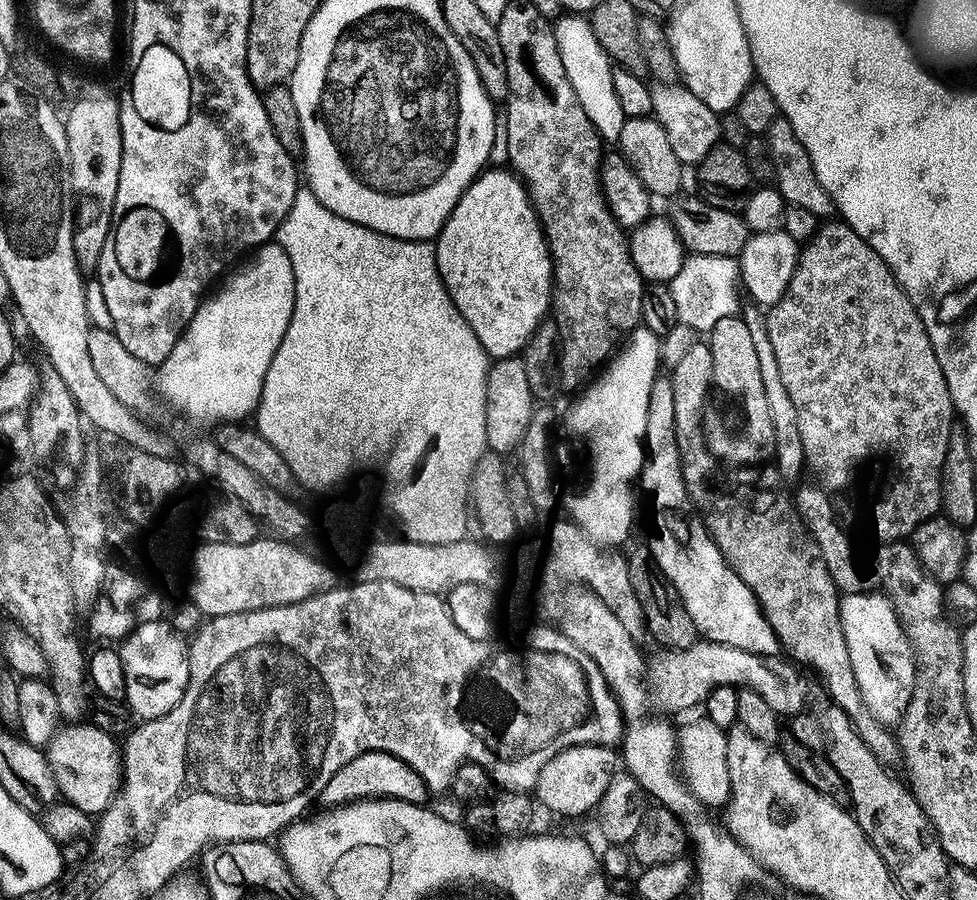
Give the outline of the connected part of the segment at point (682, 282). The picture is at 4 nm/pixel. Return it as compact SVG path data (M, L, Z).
M696 253L687 255L681 270L669 284L671 293L674 294L678 322L690 326L697 333L709 333L719 319L735 315L739 311L736 294L738 281L739 263L733 257Z

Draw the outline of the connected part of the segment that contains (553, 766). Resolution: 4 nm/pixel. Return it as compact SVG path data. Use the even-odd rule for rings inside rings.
M580 744L560 752L553 760L546 762L536 779L534 795L552 812L560 816L584 816L600 803L606 786L610 786L612 773L617 771L618 756L611 747L603 744Z

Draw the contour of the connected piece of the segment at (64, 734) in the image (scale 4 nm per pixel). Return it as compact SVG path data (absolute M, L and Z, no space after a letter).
M89 722L65 723L63 726L57 728L56 733L48 739L46 745L46 755L48 758L48 765L52 767L52 773L54 774L54 778L60 787L60 796L63 797L67 803L73 804L78 810L82 810L83 812L87 812L89 814L101 814L108 808L108 804L111 803L112 799L116 796L116 792L120 789L122 779L122 748L115 735L104 733L102 730L96 728L95 725Z

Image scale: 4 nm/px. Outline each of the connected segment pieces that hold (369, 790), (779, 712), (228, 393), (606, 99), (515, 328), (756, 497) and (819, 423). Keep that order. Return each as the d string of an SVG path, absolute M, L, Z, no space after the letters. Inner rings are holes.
M370 750L358 754L358 758L350 758L330 782L320 791L319 803L324 803L325 809L338 808L349 802L357 800L371 800L373 798L387 798L390 800L401 800L407 804L427 805L429 785L402 758L398 758L389 752L382 750Z
M701 639L689 648L660 650L653 660L651 657L650 692L655 703L657 700L666 711L684 712L695 704L696 707L703 705L708 695L723 684L743 686L762 694L770 710L774 710L777 716L791 718L809 707L808 684L803 674L795 663L780 656L755 656L734 646Z
M269 242L253 251L250 259L245 268L235 269L236 276L227 277L228 284L219 285L220 292L211 293L212 300L205 299L196 309L178 347L163 362L165 402L172 404L176 412L188 412L192 420L247 421L247 416L249 419L260 404L260 381L266 378L268 364L274 362L276 347L282 342L286 326L290 326L292 267L288 256L279 242Z
M578 14L561 15L555 21L553 28L555 41L558 42L558 50L562 56L562 64L566 69L567 77L570 78L570 84L574 87L579 105L590 119L601 141L617 143L627 117L622 114L622 106L615 97L612 61L602 50L602 46L594 36L593 28L589 26L585 17Z
M503 167L481 172L460 195L434 247L438 274L454 306L458 306L458 314L466 318L470 330L474 330L474 338L482 342L489 358L501 360L523 353L524 343L550 312L552 256L544 241L544 231L540 229L540 219L536 217L520 177Z
M707 343L692 344L686 355L671 369L670 375L674 386L674 430L678 430L682 478L695 511L708 527L709 534L714 538L718 550L722 550L728 565L755 593L764 616L780 640L781 649L785 653L789 652L787 655L797 665L805 669L814 668L824 679L828 690L827 699L846 710L853 722L859 721L859 716L864 716L866 711L851 666L850 653L842 630L842 618L839 617L842 593L836 587L834 578L830 578L830 570L826 570L826 562L822 558L822 550L818 550L818 542L814 542L814 538L800 521L793 493L790 490L788 493L789 485L774 466L725 466L708 449L708 443L704 441L704 405L708 401L712 384L712 355Z
M832 218L821 223L816 233L799 249L794 270L784 296L777 304L767 309L768 334L770 347L774 350L774 359L778 362L778 374L782 374L782 382L786 386L790 398L794 402L794 410L798 413L798 434L802 434L804 447L804 463L817 481L829 493L837 497L845 496L858 507L872 508L872 520L876 523L876 540L903 540L911 537L922 522L937 515L941 511L942 498L942 466L946 462L946 446L950 446L950 434L954 423L954 409L950 390L946 386L946 378L942 374L942 366L938 366L938 358L934 354L934 346L924 329L924 323L918 318L910 298L894 278L894 274L886 266L886 262L865 242L854 229L845 224L843 219Z

